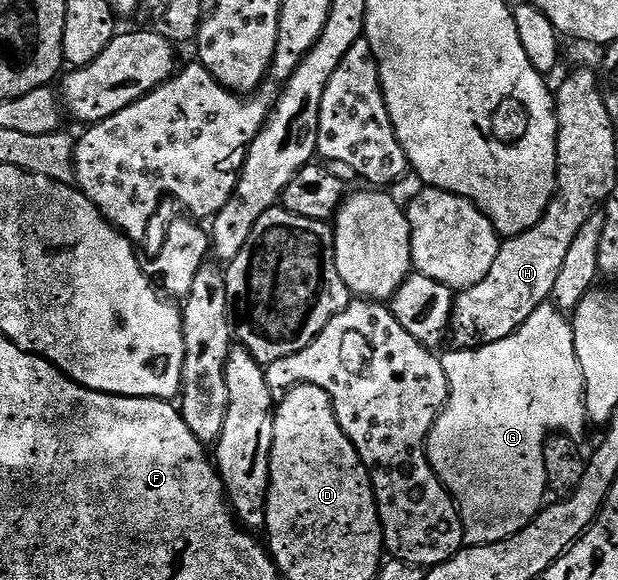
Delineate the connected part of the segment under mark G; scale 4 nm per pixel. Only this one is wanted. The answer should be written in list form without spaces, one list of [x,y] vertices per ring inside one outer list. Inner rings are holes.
[[[552,304],[540,306],[527,318],[517,331],[507,340],[499,340],[495,344],[480,346],[474,350],[450,349],[449,355],[441,358],[443,368],[447,372],[449,381],[449,403],[441,411],[440,416],[429,433],[429,439],[425,442],[425,451],[429,457],[429,463],[439,480],[448,488],[450,496],[456,502],[461,512],[461,523],[465,529],[465,541],[471,546],[486,546],[507,540],[514,532],[521,530],[533,521],[541,513],[546,505],[547,491],[549,490],[549,477],[545,471],[545,439],[554,432],[565,432],[570,428],[569,422],[577,422],[586,417],[585,412],[585,381],[579,364],[579,356],[575,356],[575,336],[573,335],[573,323],[562,311]]]

